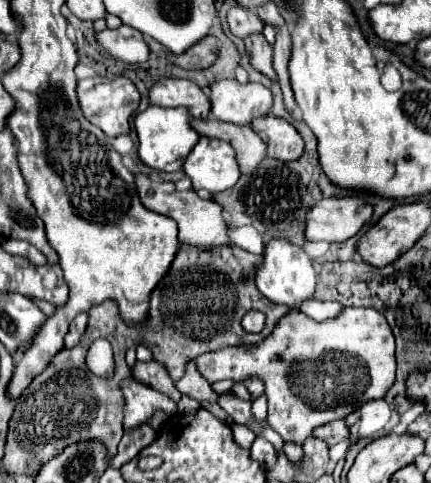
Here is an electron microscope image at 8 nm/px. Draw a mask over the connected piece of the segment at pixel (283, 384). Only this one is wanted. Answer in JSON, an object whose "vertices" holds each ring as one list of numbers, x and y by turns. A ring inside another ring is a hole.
{"vertices":[[347,307,337,319,317,323,301,311,289,311,267,339,255,345,239,345,239,347,223,347,211,353,203,353,197,357,199,373,209,381,245,381,249,377,257,377,265,383,265,397,269,403,269,419,273,421,273,429,285,439,293,443,303,443,311,437,317,425,345,419,349,413,357,411,363,403,371,399,383,397,395,381,395,339,387,319,375,311,365,307],[305,399,323,399,323,409,311,407]]}

